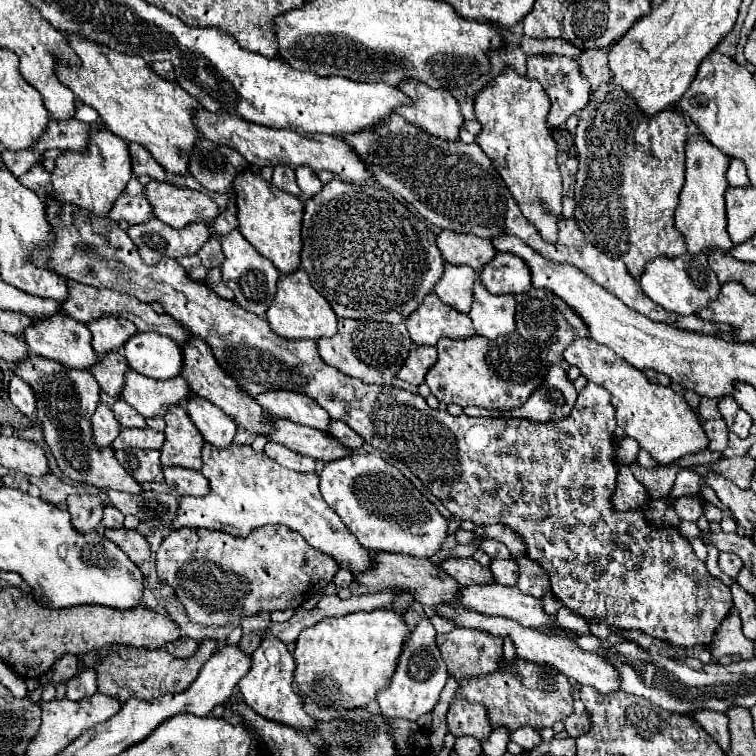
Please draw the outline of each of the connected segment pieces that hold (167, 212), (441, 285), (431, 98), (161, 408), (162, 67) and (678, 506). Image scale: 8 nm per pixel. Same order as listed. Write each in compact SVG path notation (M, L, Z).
M148 181L144 185L144 197L152 205L152 213L174 229L194 221L212 223L218 215L218 205L208 195L162 181Z
M444 263L444 275L436 283L434 293L450 307L456 307L460 313L468 313L468 307L472 303L474 279L476 273L472 267Z
M404 79L398 85L398 89L412 101L412 105L402 105L402 107L396 109L396 113L400 113L410 123L416 123L424 131L428 131L432 135L440 135L442 139L456 139L458 137L458 129L460 129L464 117L460 113L456 99L448 91L430 89L426 83L420 83L418 79Z
M132 369L124 375L124 387L120 397L132 405L144 417L164 417L170 405L186 401L190 395L188 383L182 377L176 379L150 379Z
M158 61L152 65L152 69L162 77L162 79L168 79L168 81L174 81L174 65L170 61Z
M700 495L674 499L672 507L676 509L676 513L682 521L698 521L700 515L704 515L704 499Z

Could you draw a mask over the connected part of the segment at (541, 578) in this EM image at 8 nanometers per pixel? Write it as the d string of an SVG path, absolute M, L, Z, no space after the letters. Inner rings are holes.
M524 556L517 559L520 575L516 587L522 593L544 597L550 591L550 579L546 571L532 559Z

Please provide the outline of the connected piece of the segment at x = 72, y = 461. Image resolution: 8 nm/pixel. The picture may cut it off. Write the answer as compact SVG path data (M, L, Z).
M30 355L28 359L16 363L14 373L26 381L36 395L36 417L42 423L44 439L60 465L62 473L74 481L90 483L98 489L116 489L116 491L142 491L142 485L124 471L116 461L110 447L98 447L92 443L92 425L90 417L96 409L100 387L90 371L70 369L52 359L40 355Z

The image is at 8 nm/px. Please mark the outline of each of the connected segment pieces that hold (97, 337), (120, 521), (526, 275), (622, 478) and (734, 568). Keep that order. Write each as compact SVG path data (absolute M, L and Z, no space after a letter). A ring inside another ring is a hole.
M114 315L92 319L88 323L88 329L92 333L92 349L98 357L102 357L108 351L120 349L126 343L126 339L136 333L136 327L128 319Z
M108 507L104 511L104 519L102 519L102 529L104 527L124 527L124 515L120 511L116 511L116 507Z
M498 253L480 273L482 283L494 295L524 293L532 289L530 267L514 253Z
M620 465L616 491L612 495L612 505L616 507L616 511L642 509L648 503L650 503L648 489L632 475L632 471L630 471L628 465Z
M720 553L720 559L718 559L718 565L720 569L730 577L730 579L736 579L736 575L740 573L740 569L744 567L742 559L734 553Z

